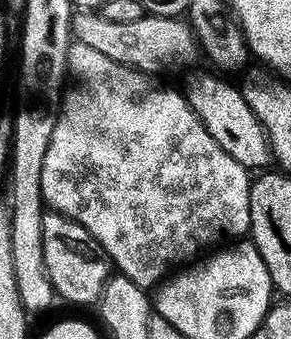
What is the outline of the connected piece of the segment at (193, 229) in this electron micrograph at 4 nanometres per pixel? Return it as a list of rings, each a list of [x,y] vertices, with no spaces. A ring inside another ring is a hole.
[[[79,45],[73,46],[69,50],[66,71],[69,76],[73,75],[76,78],[76,84],[69,91],[67,88],[63,92],[62,102],[58,107],[56,124],[42,161],[40,198],[55,214],[64,215],[84,227],[85,232],[94,240],[95,246],[99,247],[101,252],[111,260],[119,274],[134,281],[134,285],[152,289],[177,265],[183,264],[225,241],[236,241],[249,234],[252,225],[250,197],[248,196],[249,172],[238,161],[234,161],[234,157],[230,157],[230,153],[226,153],[226,149],[222,149],[222,145],[218,145],[218,141],[214,141],[214,137],[210,137],[210,133],[206,133],[206,125],[202,125],[202,121],[194,113],[194,109],[190,109],[187,99],[179,90],[163,91],[160,87],[151,87],[146,81],[148,79],[140,71],[111,60],[97,49]]]

